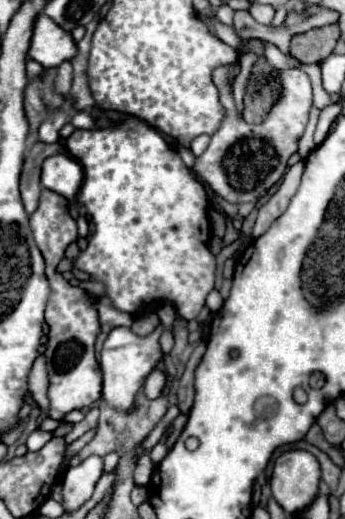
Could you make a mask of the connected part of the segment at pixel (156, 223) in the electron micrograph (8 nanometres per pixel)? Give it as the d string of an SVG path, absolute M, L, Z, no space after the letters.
M132 118L128 122L122 122L120 126L114 126L114 128L76 130L68 140L64 140L64 148L84 168L84 182L82 182L78 200L86 206L88 216L90 216L90 224L92 224L88 248L76 258L76 268L82 270L82 272L86 272L88 278L90 278L90 282L100 282L104 286L104 290L106 290L106 296L108 296L112 308L116 308L120 312L126 312L130 316L136 316L148 304L154 304L154 302L162 302L164 304L164 302L168 302L168 304L174 304L176 306L178 314L184 320L196 320L198 314L200 314L200 310L204 308L206 296L210 294L210 290L214 290L214 274L216 274L216 258L208 250L210 220L208 220L208 194L206 194L206 188L190 174L190 170L184 166L184 162L178 156L178 152L172 150L156 130L148 128L144 122L140 122L136 118Z

